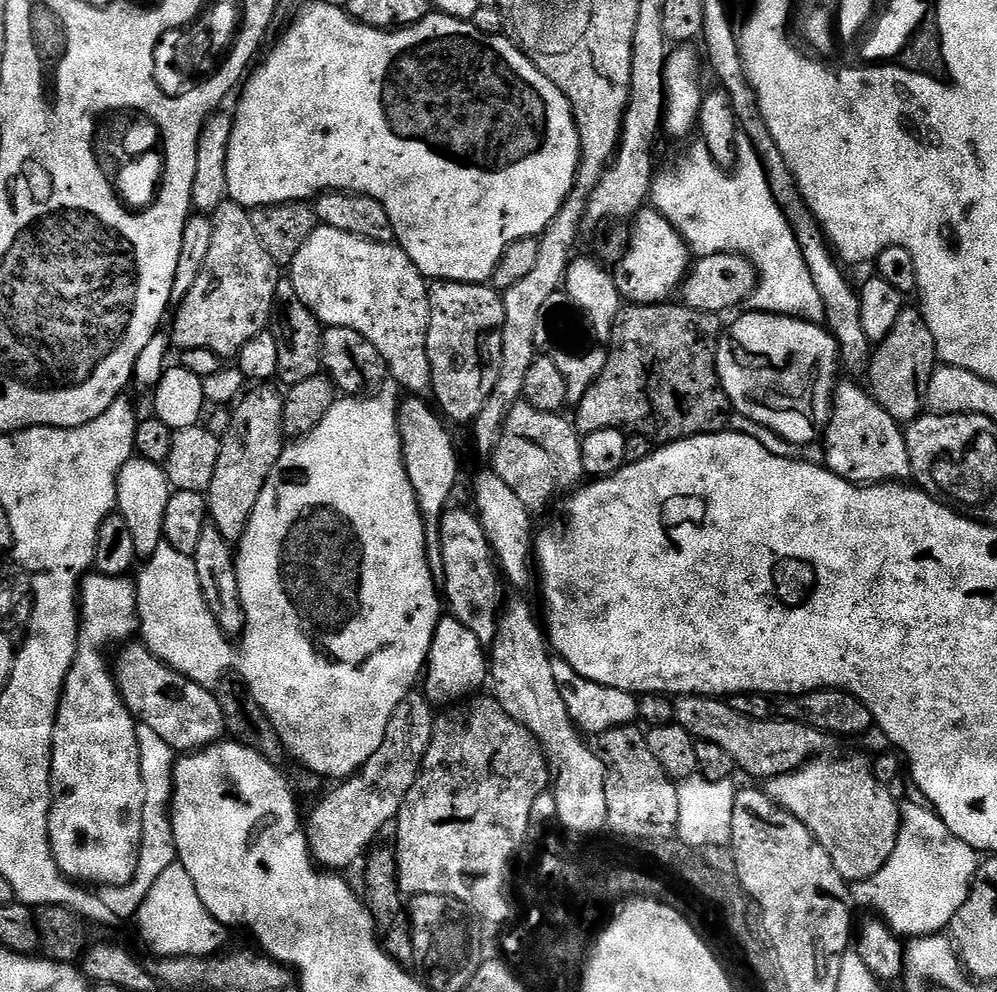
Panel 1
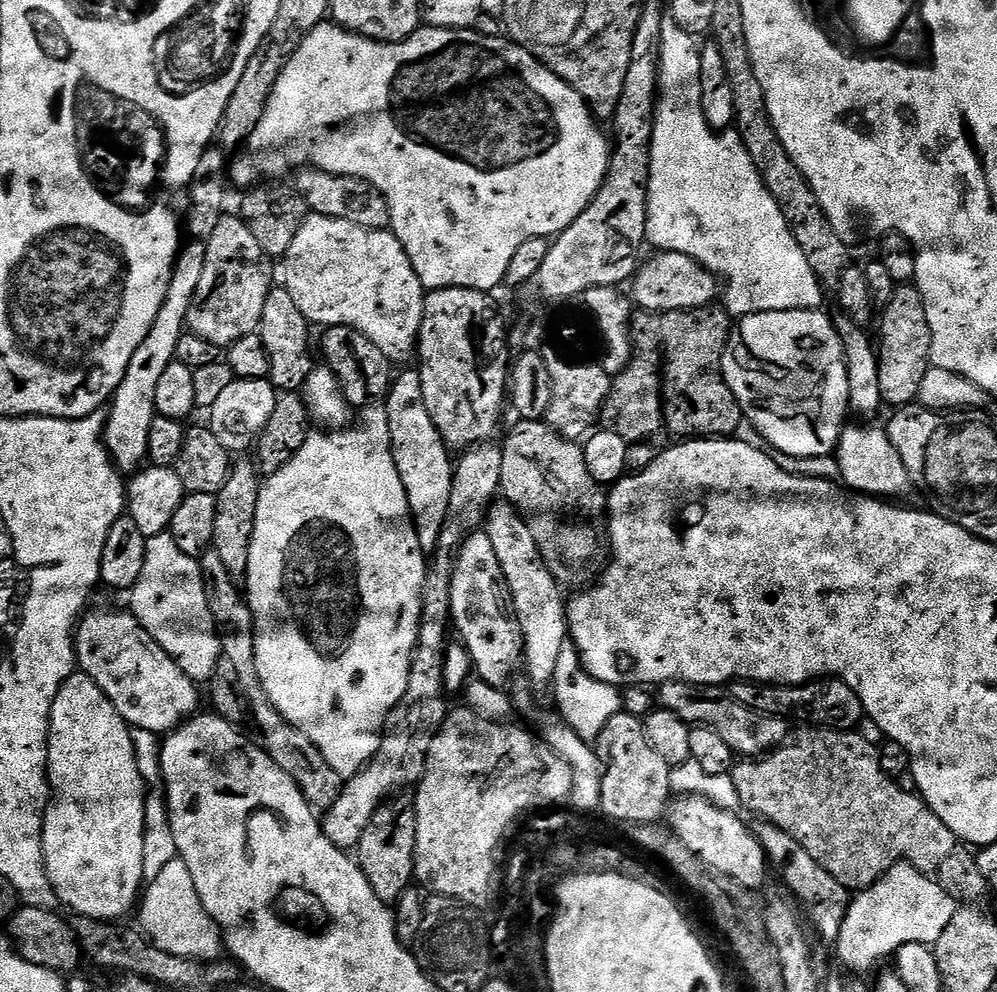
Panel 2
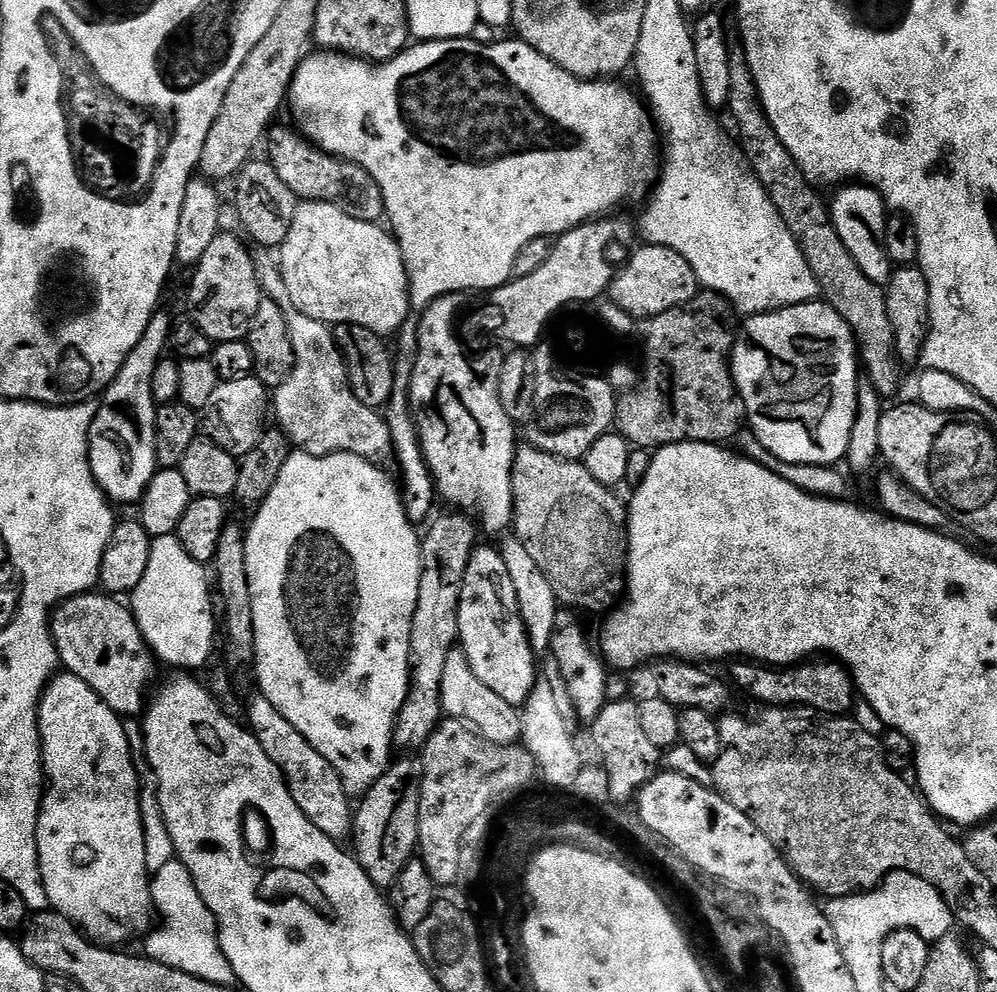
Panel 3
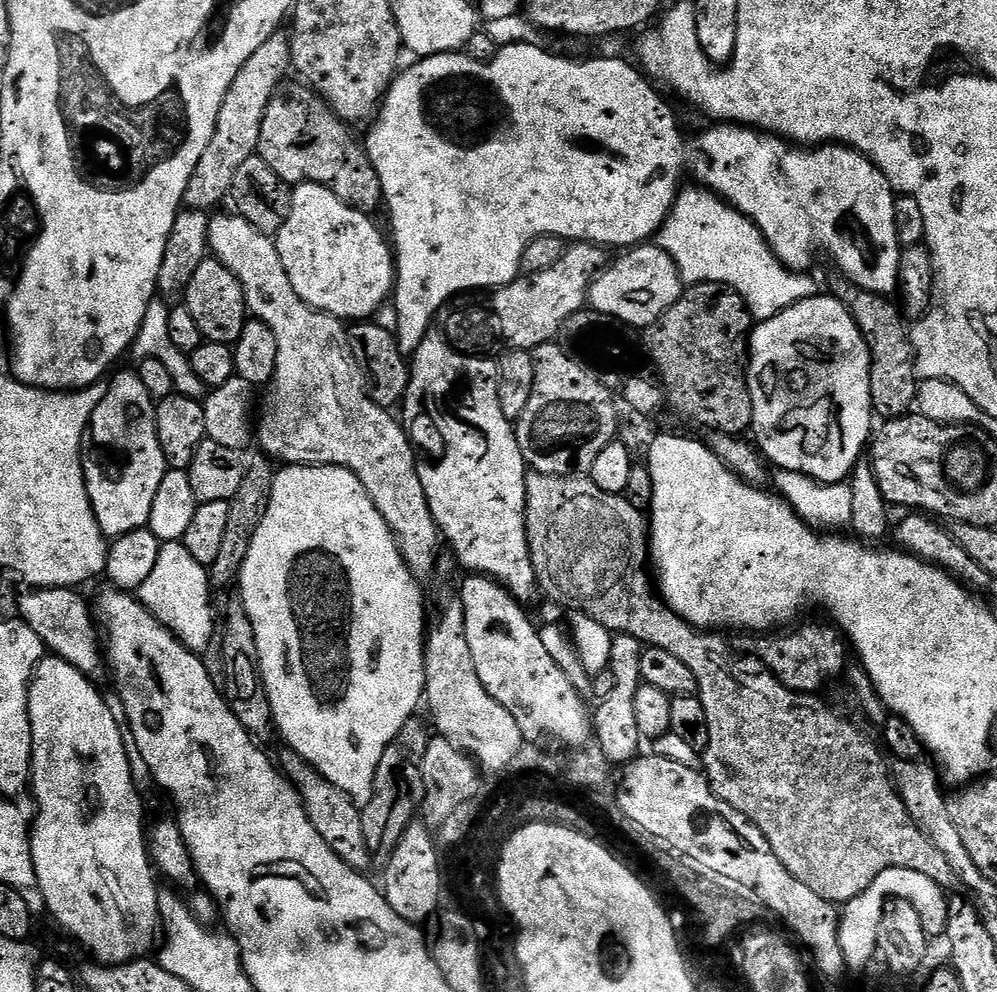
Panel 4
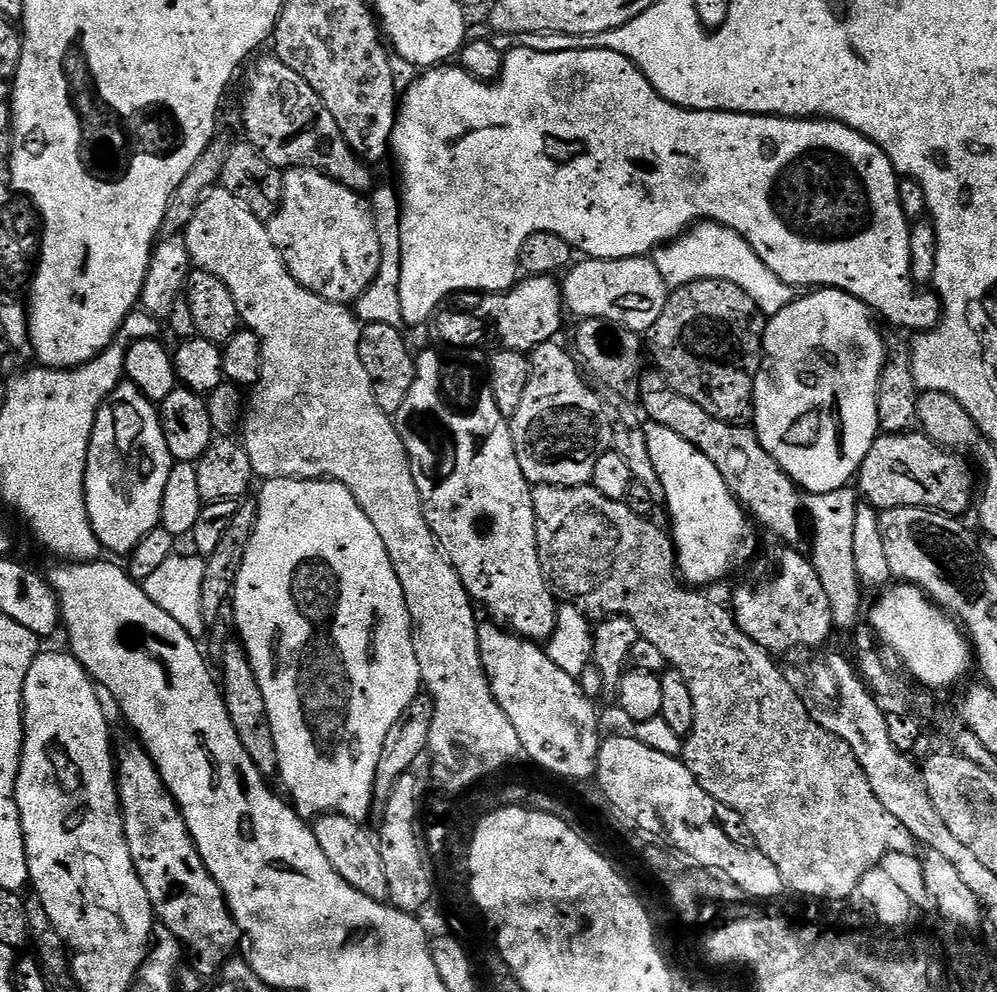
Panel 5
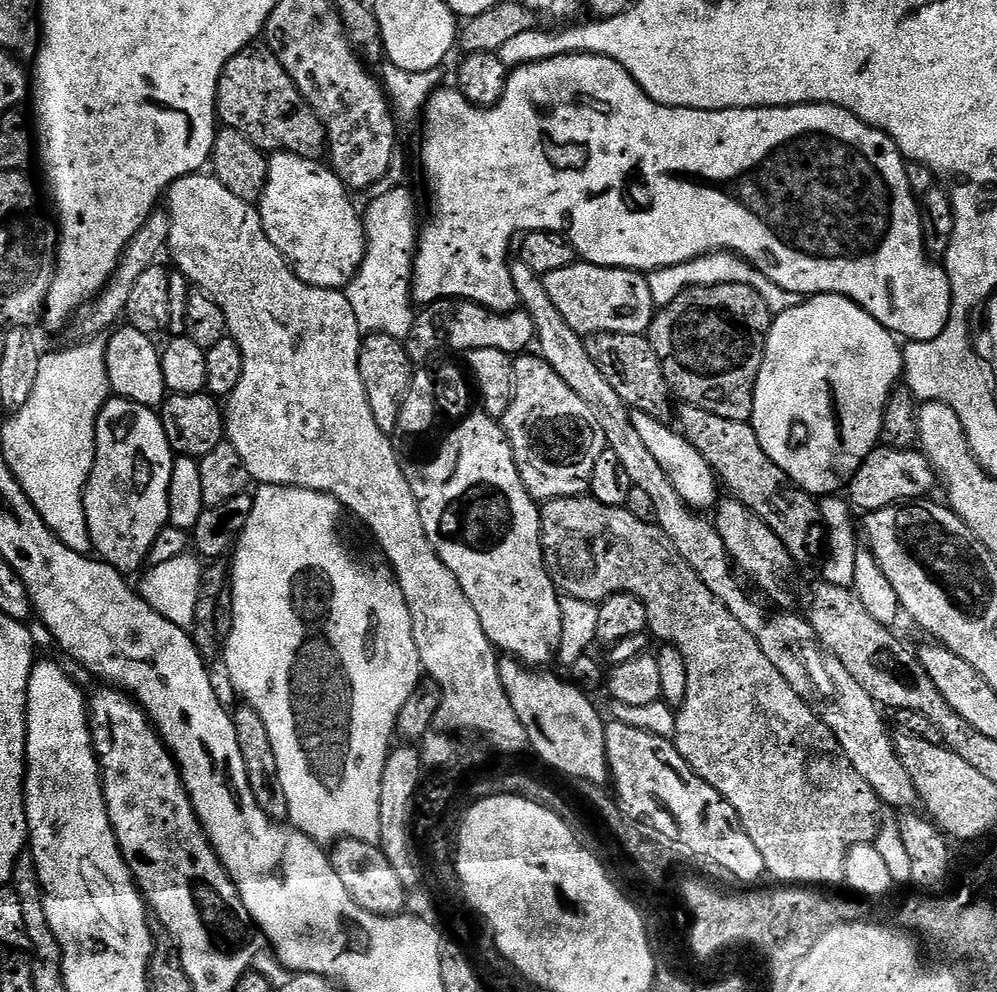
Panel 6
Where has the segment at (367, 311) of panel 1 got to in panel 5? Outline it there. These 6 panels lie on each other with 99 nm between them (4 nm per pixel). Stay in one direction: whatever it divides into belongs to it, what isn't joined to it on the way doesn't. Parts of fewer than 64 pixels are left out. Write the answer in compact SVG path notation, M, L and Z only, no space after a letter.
M289 168L284 172L284 200L280 204L278 214L270 222L272 241L279 252L284 253L284 261L290 270L290 274L306 290L318 294L335 304L351 305L358 301L365 290L374 282L379 274L379 264L382 262L382 246L379 244L378 230L375 229L375 219L372 216L371 207L366 203L365 197L358 192L351 192L346 186L342 186L336 180L331 180L326 174L315 172L309 168Z

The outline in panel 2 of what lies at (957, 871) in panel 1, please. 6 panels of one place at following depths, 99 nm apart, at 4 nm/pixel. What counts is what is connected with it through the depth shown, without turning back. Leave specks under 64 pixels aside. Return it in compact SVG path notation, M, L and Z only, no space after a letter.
M895 864L876 884L857 891L851 897L848 913L842 922L834 951L836 956L852 972L868 972L879 960L895 957L896 951L907 944L926 944L935 946L942 938L942 930L954 918L958 904L946 890L927 880L912 864Z

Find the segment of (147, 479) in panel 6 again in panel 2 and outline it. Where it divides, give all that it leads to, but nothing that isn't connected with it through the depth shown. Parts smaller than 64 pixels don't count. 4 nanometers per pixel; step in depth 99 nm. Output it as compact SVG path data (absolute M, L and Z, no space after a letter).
M195 238L189 241L189 244L187 241L176 254L176 265L172 267L170 286L166 290L162 310L158 310L158 318L154 318L150 326L150 334L142 338L142 346L134 350L134 358L130 358L130 366L126 366L126 374L118 390L112 395L108 408L108 421L104 427L104 445L108 448L112 463L124 474L135 473L147 461L146 442L150 438L150 422L157 415L154 393L166 366L173 364L176 359L178 338L182 338L182 334L186 331L190 302L194 302L198 281L202 279L205 241Z

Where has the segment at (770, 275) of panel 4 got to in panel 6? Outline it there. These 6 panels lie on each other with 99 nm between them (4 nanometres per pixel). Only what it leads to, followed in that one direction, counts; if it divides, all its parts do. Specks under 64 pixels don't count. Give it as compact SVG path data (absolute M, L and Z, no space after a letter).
M711 252L709 256L700 256L696 260L679 264L673 268L657 268L648 276L648 281L651 293L654 294L657 309L665 308L670 302L674 302L674 298L678 298L678 294L682 294L688 288L718 286L719 284L741 284L758 290L758 294L762 294L766 306L773 314L785 312L798 306L802 299L790 290L782 290L782 286L778 286L770 278L766 278L766 274L762 274L735 252Z

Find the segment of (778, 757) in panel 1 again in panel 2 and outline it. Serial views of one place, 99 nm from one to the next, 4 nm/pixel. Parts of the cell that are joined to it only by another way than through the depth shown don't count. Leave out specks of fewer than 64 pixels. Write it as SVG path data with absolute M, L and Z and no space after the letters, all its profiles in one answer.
M671 680L659 685L659 703L670 714L678 714L682 722L689 726L701 724L710 730L714 730L730 746L733 753L744 758L759 758L771 753L772 749L779 748L790 736L789 721L779 716L763 716L760 712L750 710L742 706L728 695L727 691L720 686L701 686L682 682L681 680Z

